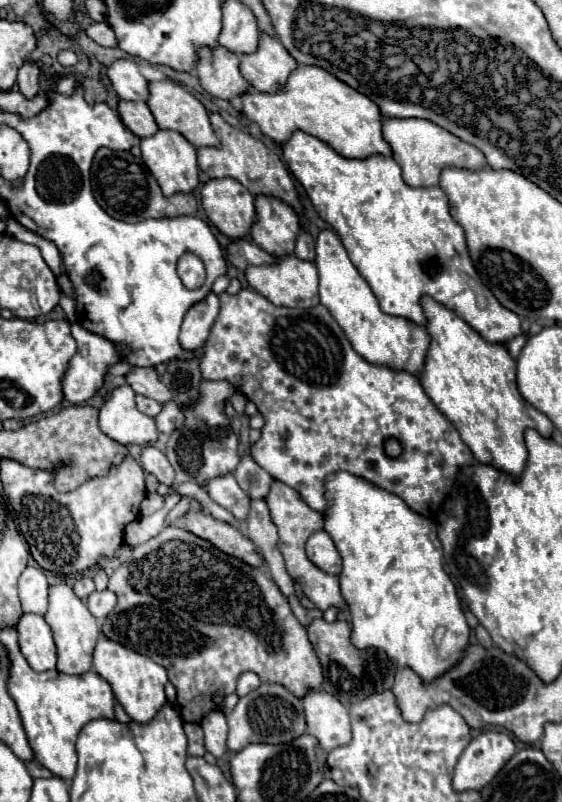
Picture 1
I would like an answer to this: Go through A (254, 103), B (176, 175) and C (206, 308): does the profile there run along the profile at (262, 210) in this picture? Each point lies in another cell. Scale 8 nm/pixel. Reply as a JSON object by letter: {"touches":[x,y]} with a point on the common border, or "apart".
{"A":"apart","B":"apart","C":"apart"}

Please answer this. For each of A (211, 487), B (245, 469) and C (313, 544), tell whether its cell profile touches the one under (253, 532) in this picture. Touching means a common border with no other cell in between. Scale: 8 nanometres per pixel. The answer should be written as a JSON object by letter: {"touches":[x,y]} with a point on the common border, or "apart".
{"A":{"touches":[248,509]},"B":{"touches":[256,498]},"C":"apart"}

